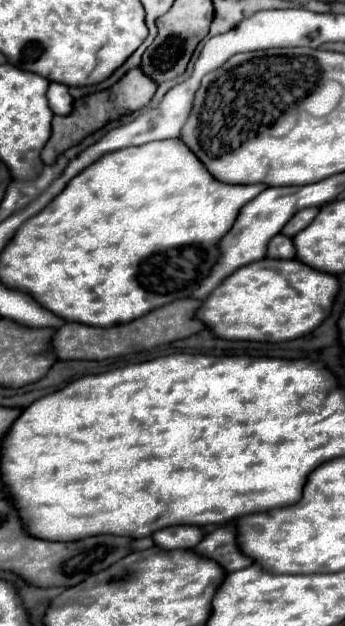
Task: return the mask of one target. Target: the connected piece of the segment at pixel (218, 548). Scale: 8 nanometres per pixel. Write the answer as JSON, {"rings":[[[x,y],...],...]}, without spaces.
{"rings":[[[232,527],[216,529],[214,533],[206,535],[202,539],[202,543],[198,543],[198,547],[194,547],[194,553],[206,555],[208,559],[222,563],[222,567],[226,567],[228,573],[252,565],[252,559],[242,555],[240,549],[236,547],[236,533]]]}

